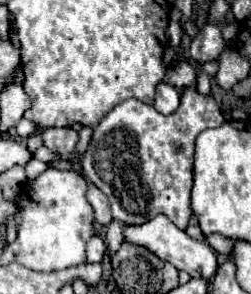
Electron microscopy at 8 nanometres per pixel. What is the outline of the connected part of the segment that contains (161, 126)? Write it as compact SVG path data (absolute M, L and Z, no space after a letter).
M195 89L183 93L181 107L171 115L161 115L153 105L145 105L139 99L125 99L95 127L87 153L81 157L83 175L109 197L117 221L137 225L163 213L179 229L185 229L193 215L191 185L195 139L203 129L219 127L223 121L215 99L203 97Z

